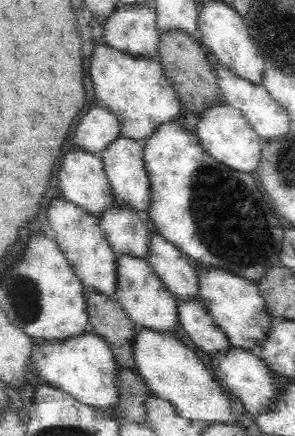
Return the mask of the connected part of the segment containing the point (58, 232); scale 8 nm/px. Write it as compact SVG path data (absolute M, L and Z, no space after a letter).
M63 199L47 201L47 221L51 225L51 236L64 253L69 267L79 278L85 289L95 290L101 295L115 295L116 267L115 255L112 254L109 242L105 239L95 215L80 208L77 204Z

